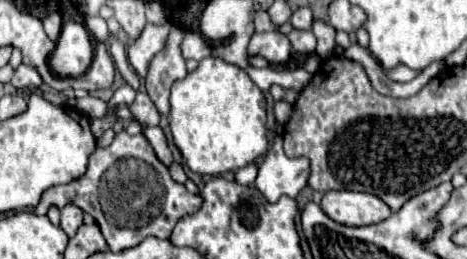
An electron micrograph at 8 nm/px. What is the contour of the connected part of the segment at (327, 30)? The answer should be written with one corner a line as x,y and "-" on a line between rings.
315,20
311,30
317,38
317,50
315,50
317,56
321,56
321,58
331,56
331,52
335,48
335,30
333,30
333,26
323,22
323,20

